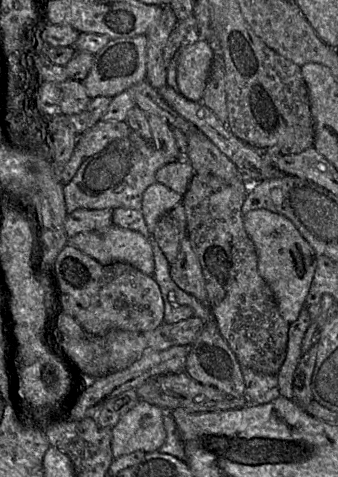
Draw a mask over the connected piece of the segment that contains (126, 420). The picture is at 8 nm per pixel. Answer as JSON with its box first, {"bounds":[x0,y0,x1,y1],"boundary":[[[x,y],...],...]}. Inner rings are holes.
{"bounds":[111,399,166,459],"boundary":[[[140,399],[111,428],[114,459],[134,451],[158,451],[166,438],[163,426],[164,413],[160,407]]]}

